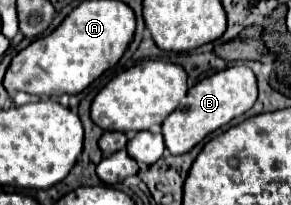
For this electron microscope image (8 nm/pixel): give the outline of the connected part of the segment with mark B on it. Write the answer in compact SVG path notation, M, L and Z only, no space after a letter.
M245 64L230 66L226 70L220 70L212 76L201 79L196 86L188 90L186 100L182 100L182 104L162 124L162 134L168 152L186 154L208 134L248 112L254 106L256 98L258 98L256 76Z

